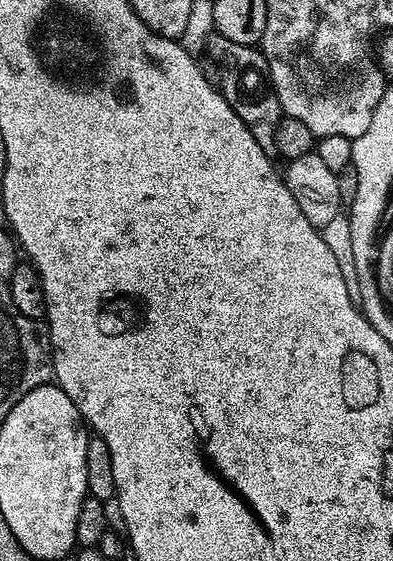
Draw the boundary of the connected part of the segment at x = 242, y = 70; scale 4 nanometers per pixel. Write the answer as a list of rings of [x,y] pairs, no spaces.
[[[209,35],[206,54],[212,57],[221,66],[222,80],[218,83],[221,92],[224,93],[226,102],[246,122],[250,134],[254,134],[254,142],[262,146],[262,154],[273,158],[280,156],[276,135],[282,119],[280,99],[272,85],[270,66],[266,62],[263,51],[251,44],[239,44],[230,42],[230,38]]]

